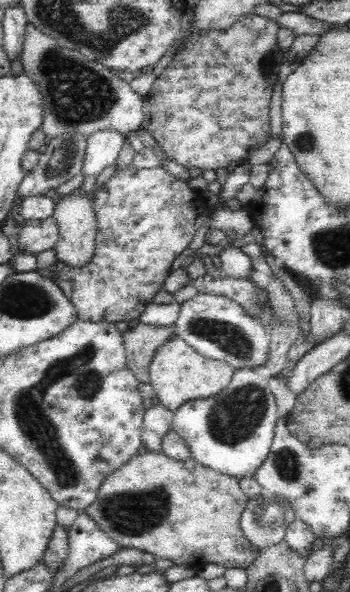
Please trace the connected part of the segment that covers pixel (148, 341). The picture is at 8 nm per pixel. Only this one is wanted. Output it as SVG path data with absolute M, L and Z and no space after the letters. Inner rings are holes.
M136 325L122 333L126 347L126 367L136 375L138 383L150 385L150 363L162 343L176 335L174 327Z

